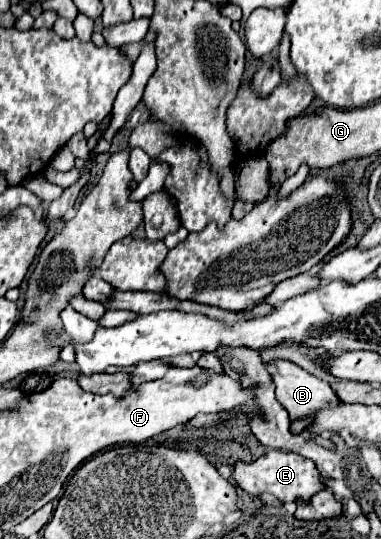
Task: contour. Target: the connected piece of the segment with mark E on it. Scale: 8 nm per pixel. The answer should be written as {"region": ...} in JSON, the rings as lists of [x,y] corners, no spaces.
{"region":[[[268,451],[266,455],[258,457],[254,463],[234,463],[232,469],[232,479],[236,481],[236,485],[240,489],[244,489],[246,493],[258,495],[258,493],[272,493],[274,497],[278,497],[284,505],[294,503],[296,499],[304,499],[308,501],[316,491],[324,489],[324,485],[318,479],[318,469],[316,465],[296,453],[286,453],[286,451]]]}

